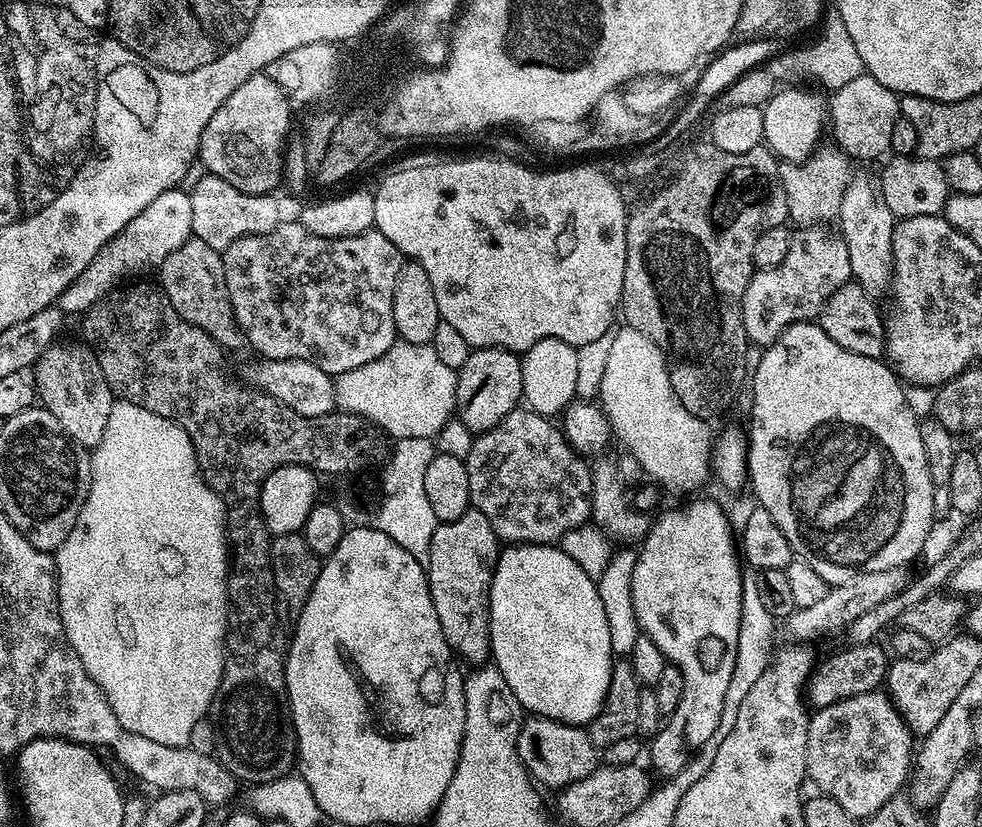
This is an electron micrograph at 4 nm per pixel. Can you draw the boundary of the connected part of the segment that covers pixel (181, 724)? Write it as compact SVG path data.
M127 402L113 403L112 409L110 410L110 422L106 422L106 430L102 434L102 442L94 449L90 456L92 478L88 485L88 493L84 499L84 505L80 507L76 524L70 530L66 542L62 542L62 546L56 549L54 553L56 562L56 599L60 602L62 626L64 627L64 633L68 635L70 646L78 654L82 666L90 674L92 683L97 684L97 686L103 690L106 704L112 707L113 714L111 713L111 715L114 717L115 723L122 725L126 732L142 734L142 738L150 738L150 742L158 742L162 746L176 746L182 748L188 744L190 730L193 729L193 725L209 715L212 700L216 697L216 691L222 682L222 674L224 673L224 636L228 633L228 570L230 567L230 549L228 547L228 534L224 523L224 503L220 500L220 496L217 492L202 479L199 468L194 466L190 438L185 436L181 428L176 427L176 423L173 420L168 420L165 424L156 424L158 417L158 414L154 414L150 410L146 410L137 404Z

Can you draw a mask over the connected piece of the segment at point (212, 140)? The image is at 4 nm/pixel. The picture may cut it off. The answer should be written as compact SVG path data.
M257 74L246 78L218 110L214 110L214 118L206 122L206 130L202 130L200 139L199 163L204 163L203 171L216 175L225 182L230 182L235 189L244 191L248 195L266 195L281 187L285 169L285 153L290 143L288 131L292 128L293 105L286 94L266 74Z

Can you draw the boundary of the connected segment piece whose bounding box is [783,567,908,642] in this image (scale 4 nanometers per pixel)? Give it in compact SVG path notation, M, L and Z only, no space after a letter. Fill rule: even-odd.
M891 567L888 570L867 571L866 574L856 575L854 579L844 584L831 585L825 597L817 604L796 609L783 621L784 630L789 641L812 642L812 639L845 629L852 621L875 608L881 602L900 592L908 581L907 571L900 567Z

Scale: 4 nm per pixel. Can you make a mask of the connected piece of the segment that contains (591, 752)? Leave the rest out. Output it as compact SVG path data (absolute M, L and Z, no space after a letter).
M529 715L518 730L518 758L537 785L563 790L569 784L586 778L598 766L596 743L588 736L587 727L563 724L545 716Z

